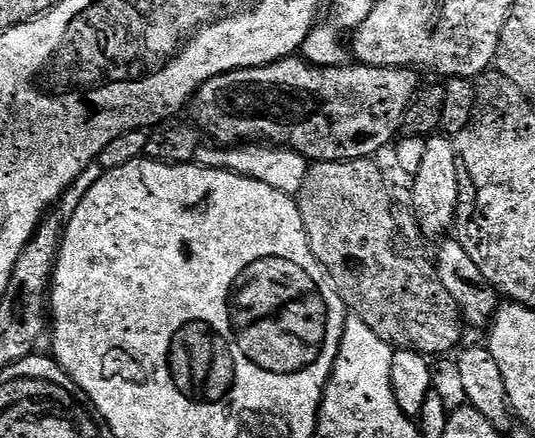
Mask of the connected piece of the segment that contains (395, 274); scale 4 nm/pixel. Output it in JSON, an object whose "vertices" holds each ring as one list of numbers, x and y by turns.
{"vertices":[[368,157,313,163,305,171,303,181,295,192,301,224,307,245,317,259,317,266,329,274,333,291,350,307,352,314,371,333,378,335,394,349,418,351,420,355,434,357,444,351,452,352,462,342,463,320,451,293,443,289,432,274,429,275,413,259,397,252,393,244,393,207,381,180,381,171]]}

